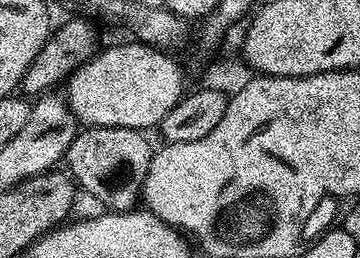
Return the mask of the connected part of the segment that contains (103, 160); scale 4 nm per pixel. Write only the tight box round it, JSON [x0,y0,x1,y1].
[66,126,153,212]

